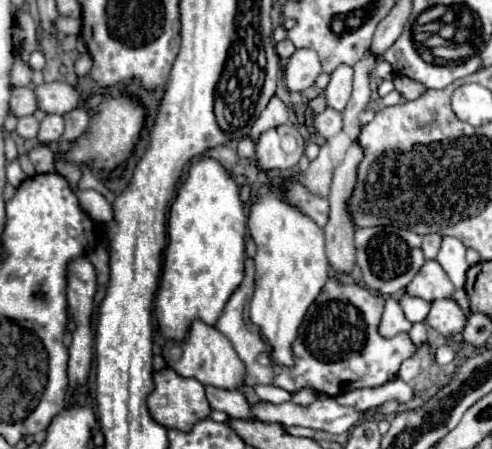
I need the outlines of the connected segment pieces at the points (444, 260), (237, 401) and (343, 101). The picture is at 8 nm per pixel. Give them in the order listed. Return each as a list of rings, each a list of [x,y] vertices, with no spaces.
[[[446,236],[436,260],[446,270],[446,274],[450,276],[450,280],[454,284],[464,284],[466,282],[466,270],[468,270],[466,246],[458,238]]]
[[[206,386],[206,398],[214,410],[226,412],[230,418],[254,420],[250,412],[250,404],[240,390],[222,390],[214,386]]]
[[[338,66],[332,72],[332,80],[326,88],[328,106],[342,112],[348,104],[350,92],[352,92],[352,68],[350,66]]]

